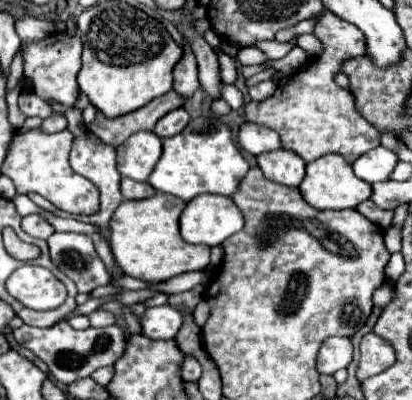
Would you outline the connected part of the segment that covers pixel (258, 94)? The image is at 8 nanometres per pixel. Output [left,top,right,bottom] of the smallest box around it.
[248,80,276,100]

